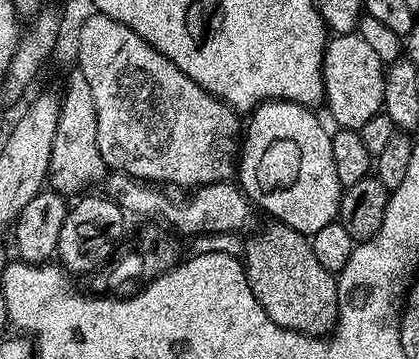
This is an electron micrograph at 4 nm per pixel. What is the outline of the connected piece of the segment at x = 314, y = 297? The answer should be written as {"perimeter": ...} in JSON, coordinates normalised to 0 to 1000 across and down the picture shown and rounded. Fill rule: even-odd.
{"perimeter":[[[647,613],[618,649],[606,649],[587,671],[587,716],[582,713],[582,747],[587,752],[587,786],[611,822],[621,855],[659,900],[680,916],[695,916],[709,928],[733,928],[737,939],[766,939],[785,930],[807,894],[807,774],[785,760],[754,721],[754,699],[745,699],[740,660],[728,649],[706,643],[678,621]]]}

